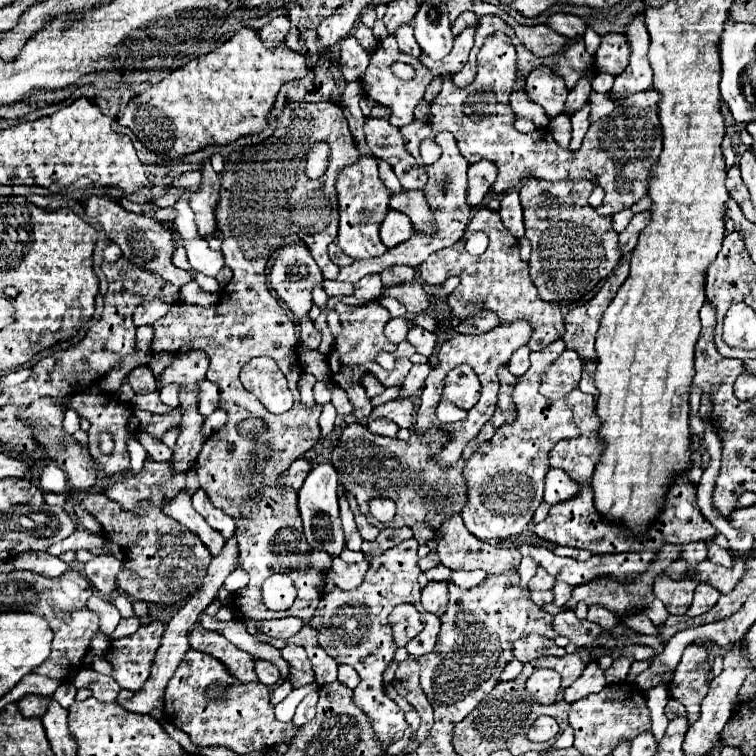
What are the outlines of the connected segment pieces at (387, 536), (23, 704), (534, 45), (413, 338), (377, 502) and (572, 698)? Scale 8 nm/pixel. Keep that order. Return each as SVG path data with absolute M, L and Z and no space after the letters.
M388 528L388 530L382 530L376 538L376 546L378 546L378 552L384 552L396 544L400 544L402 540L408 540L412 538L412 530L410 528Z
M28 694L24 700L18 702L18 706L20 706L20 712L24 716L42 716L44 710L46 710L46 698Z
M516 22L516 26L512 26L512 28L516 30L516 36L520 38L520 42L536 56L550 56L566 44L566 36L550 30L544 24L526 26L526 24Z
M410 326L406 340L416 348L418 354L424 354L424 356L430 356L434 350L434 344L436 344L436 336L432 336L432 332L428 332L420 326Z
M372 498L370 500L370 514L382 522L388 522L396 514L396 504L390 498Z
M596 660L590 662L590 666L586 666L584 674L564 692L564 698L568 702L576 702L592 692L600 692L606 686L606 678L604 678L604 670L600 668L600 664Z

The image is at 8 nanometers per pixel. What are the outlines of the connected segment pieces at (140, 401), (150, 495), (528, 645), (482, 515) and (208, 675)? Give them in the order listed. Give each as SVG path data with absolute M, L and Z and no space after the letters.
M154 391L145 395L135 395L131 401L133 409L148 410L152 414L166 414L170 406L166 406L160 400L159 391Z
M148 456L140 474L130 474L120 482L110 484L102 494L118 502L124 510L134 510L140 500L150 500L160 506L160 500L172 498L176 490L186 488L186 472L176 472L168 466L168 462L154 462Z
M528 636L528 638L520 638L514 646L512 652L516 656L516 660L520 660L522 664L538 658L538 656L564 656L564 648L558 648L554 644L554 640L542 638L542 636Z
M556 340L544 350L530 354L530 368L518 378L512 392L516 404L514 420L496 428L492 440L484 442L474 456L466 460L462 476L468 484L468 500L462 519L468 530L478 530L480 540L500 540L522 534L534 510L542 504L544 476L550 470L548 454L552 446L560 440L590 434L600 428L596 404L590 394L574 390L562 400L548 400L540 394L540 378L556 362L556 354L562 352L564 342Z
M190 650L184 656L184 664L178 666L168 682L164 698L166 718L184 730L198 746L220 744L236 754L250 754L254 750L268 750L286 744L298 732L292 722L284 724L274 718L268 686L258 680L248 684L238 682L218 658L198 650Z

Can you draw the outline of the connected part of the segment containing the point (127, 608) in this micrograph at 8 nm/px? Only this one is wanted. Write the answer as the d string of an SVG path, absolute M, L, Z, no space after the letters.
M114 592L114 594L112 594L112 604L118 608L118 612L120 612L124 618L134 616L134 614L132 614L132 604L130 604L130 600L124 596L124 592Z

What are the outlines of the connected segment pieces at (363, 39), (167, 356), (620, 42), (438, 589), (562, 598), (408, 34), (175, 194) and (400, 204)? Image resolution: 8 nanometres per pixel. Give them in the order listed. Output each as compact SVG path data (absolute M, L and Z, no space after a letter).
M356 22L352 34L358 38L358 42L360 42L368 52L372 52L372 50L376 48L376 38L372 36L372 30L370 30L368 26L364 26L362 22Z
M158 352L158 354L152 354L148 366L152 368L154 376L158 378L158 374L160 374L168 364L172 364L172 360L174 360L174 354L172 354L172 352Z
M604 34L600 48L594 56L596 70L608 72L608 74L620 74L624 66L628 66L630 50L628 50L628 40L624 34Z
M446 580L428 582L422 588L422 606L424 606L424 610L440 616L446 610L446 602L448 602L448 582Z
M556 582L556 586L552 588L552 594L554 594L554 604L564 606L568 602L568 594L572 594L572 586L566 582Z
M404 24L404 26L398 26L398 30L396 30L396 34L394 34L394 38L396 38L396 42L398 42L398 46L400 46L400 50L402 52L406 52L406 54L412 54L412 56L420 56L420 46L418 46L418 42L416 42L416 38L414 38L414 30L412 30L412 26L410 24Z
M170 186L170 188L168 188L168 192L166 192L164 196L154 198L152 202L154 202L156 206L172 206L172 204L180 198L180 194L182 194L182 188L174 188L174 186Z
M402 190L390 196L390 208L404 212L416 230L420 232L434 232L434 218L430 214L428 202L420 190Z

